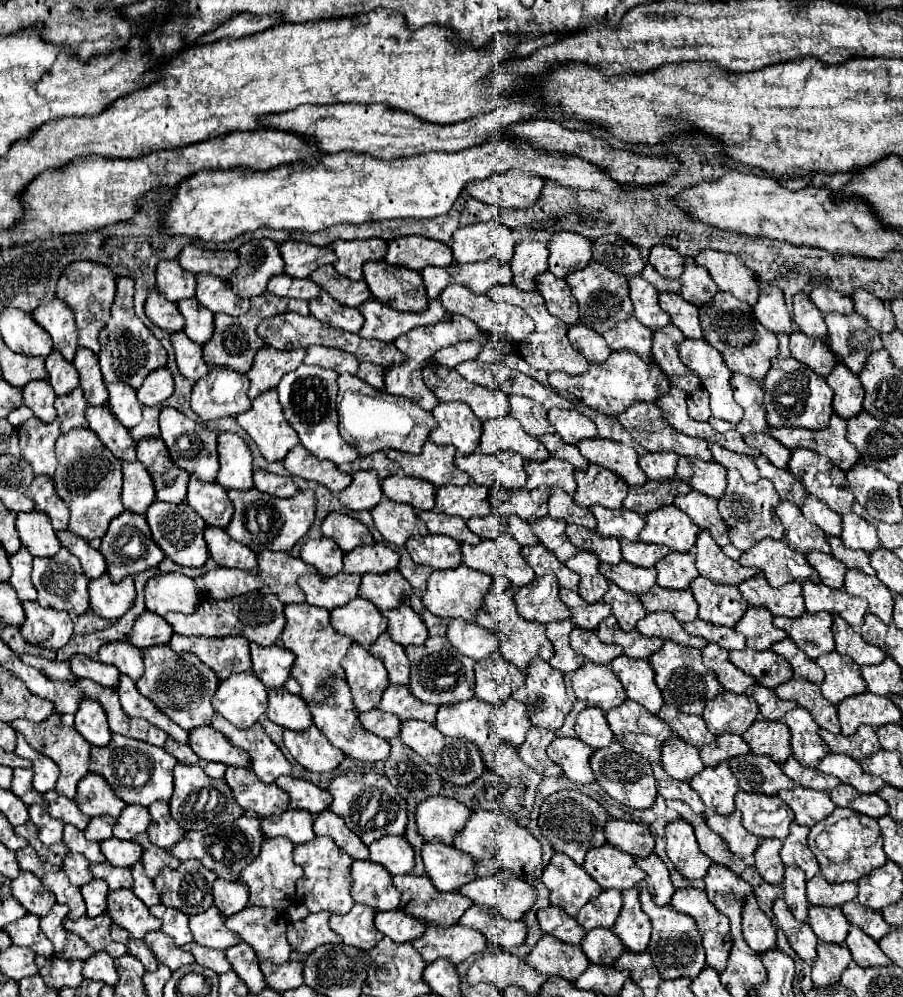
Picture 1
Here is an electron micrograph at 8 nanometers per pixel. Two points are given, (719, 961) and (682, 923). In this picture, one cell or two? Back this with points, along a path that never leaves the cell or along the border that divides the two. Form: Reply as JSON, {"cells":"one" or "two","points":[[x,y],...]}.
{"cells":"two","points":[[670,905],[674,910],[688,914],[688,916],[692,916],[695,920],[696,926],[702,935],[707,965]]}

